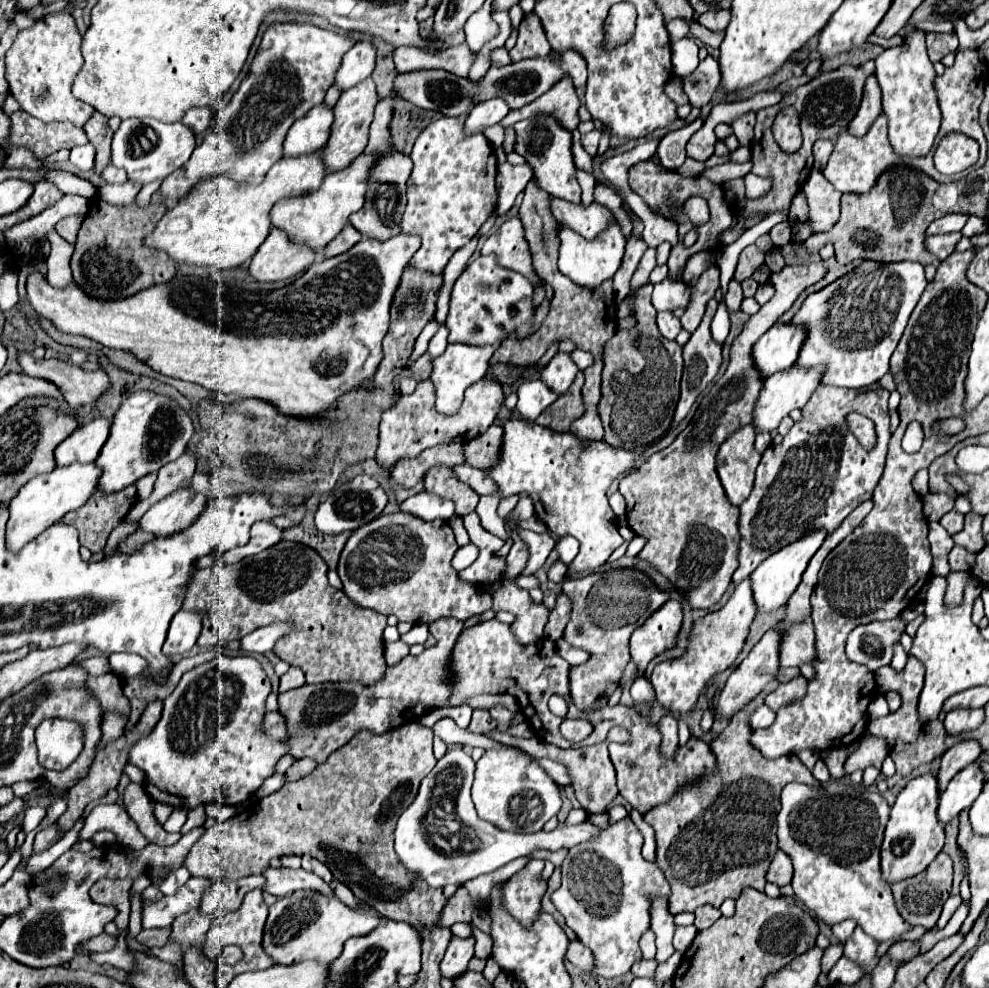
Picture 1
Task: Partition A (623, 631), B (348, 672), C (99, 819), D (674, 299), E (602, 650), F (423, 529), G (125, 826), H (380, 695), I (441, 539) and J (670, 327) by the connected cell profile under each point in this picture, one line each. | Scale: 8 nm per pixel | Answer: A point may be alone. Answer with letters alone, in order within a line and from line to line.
A E
B
C G
D
F I
H
J

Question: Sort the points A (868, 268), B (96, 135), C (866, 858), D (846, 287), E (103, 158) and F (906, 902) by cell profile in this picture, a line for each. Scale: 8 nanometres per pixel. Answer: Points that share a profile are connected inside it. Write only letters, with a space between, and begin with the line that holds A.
A D
B E
C
F

